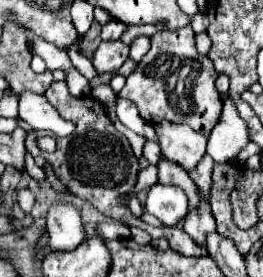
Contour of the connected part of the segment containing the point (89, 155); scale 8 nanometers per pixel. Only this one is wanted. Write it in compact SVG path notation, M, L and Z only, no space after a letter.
M65 80L53 82L49 86L49 90L45 92L45 96L55 106L55 110L59 112L61 118L71 120L77 126L71 136L55 138L57 150L51 154L51 164L55 168L55 176L67 186L67 190L71 194L91 202L101 214L105 214L117 222L125 222L129 228L141 228L141 230L149 232L153 238L167 238L169 246L179 254L185 254L185 256L207 254L207 250L197 246L181 228L157 228L157 230L147 228L147 224L141 218L137 218L129 212L127 204L119 204L119 196L127 196L127 192L131 192L131 188L135 188L137 158L131 150L129 140L121 132L117 132L113 122L107 118L107 112L101 106L101 102L97 102L93 98L71 96Z

